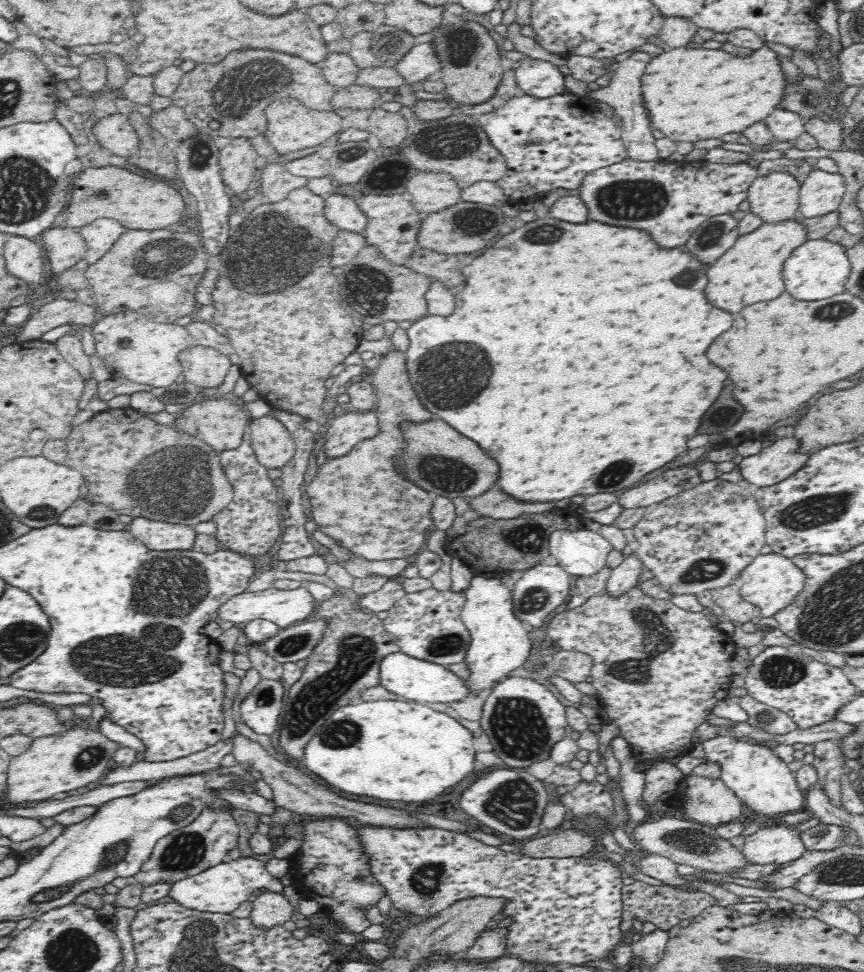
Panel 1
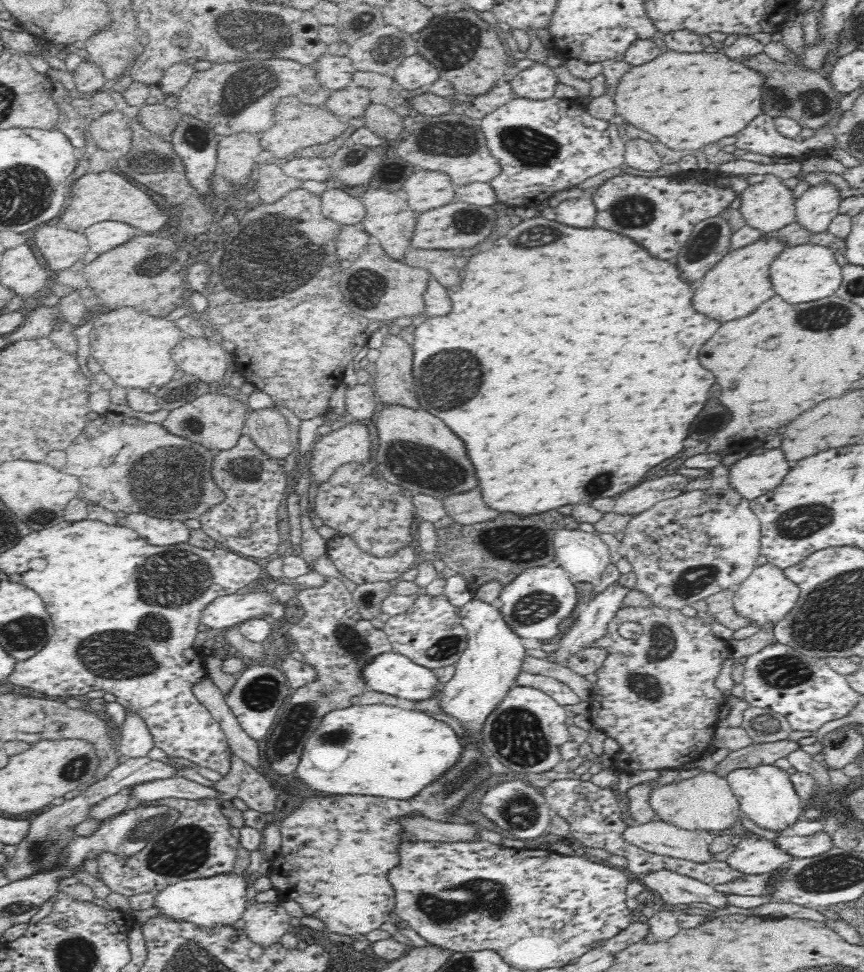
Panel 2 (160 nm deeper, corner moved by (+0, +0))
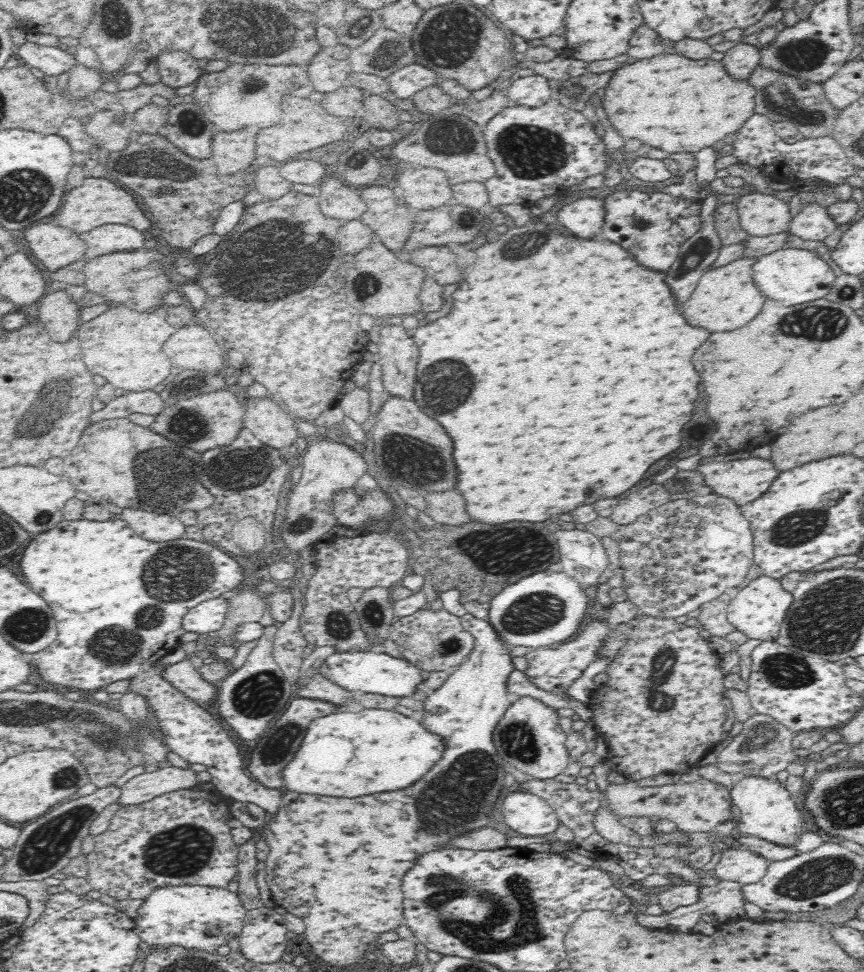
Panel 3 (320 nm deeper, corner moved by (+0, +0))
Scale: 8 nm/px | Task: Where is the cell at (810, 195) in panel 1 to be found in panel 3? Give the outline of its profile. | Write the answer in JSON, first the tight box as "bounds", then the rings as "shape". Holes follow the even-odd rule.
{"bounds":[788,204,837,242],"shape":[[[808,204],[791,218],[788,232],[804,240],[822,242],[837,229],[836,221],[818,204]]]}

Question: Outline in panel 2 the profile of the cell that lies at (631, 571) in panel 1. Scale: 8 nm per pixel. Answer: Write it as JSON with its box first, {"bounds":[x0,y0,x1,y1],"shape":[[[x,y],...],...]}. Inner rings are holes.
{"bounds":[544,583,628,666],"shape":[[[614,583],[601,594],[593,596],[586,609],[578,614],[568,633],[560,637],[556,650],[546,652],[544,659],[565,666],[565,662],[578,651],[590,647],[607,631],[608,623],[616,616],[628,589]]]}

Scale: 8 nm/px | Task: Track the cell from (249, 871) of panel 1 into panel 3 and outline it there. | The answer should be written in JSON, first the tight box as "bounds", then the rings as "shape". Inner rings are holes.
{"bounds":[134,885,247,954],"shape":[[[198,885],[166,886],[154,890],[137,911],[134,931],[152,952],[184,948],[216,954],[217,949],[238,937],[243,929],[247,911],[240,898],[227,888]]]}

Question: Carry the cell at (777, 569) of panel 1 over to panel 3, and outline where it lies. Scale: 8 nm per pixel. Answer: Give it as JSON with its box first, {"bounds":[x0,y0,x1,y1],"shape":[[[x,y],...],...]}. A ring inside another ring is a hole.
{"bounds":[727,575,792,641],"shape":[[[761,575],[750,581],[731,601],[727,610],[727,619],[736,630],[744,633],[749,639],[776,641],[781,631],[786,612],[792,604],[790,592],[782,589],[781,581]]]}

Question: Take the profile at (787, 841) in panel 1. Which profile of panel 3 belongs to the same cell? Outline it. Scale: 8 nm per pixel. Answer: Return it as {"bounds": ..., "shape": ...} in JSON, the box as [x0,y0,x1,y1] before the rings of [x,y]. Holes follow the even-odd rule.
{"bounds":[714,846,769,886],"shape":[[[726,846],[714,866],[714,877],[720,882],[738,882],[742,886],[758,883],[767,874],[769,866],[766,861],[750,850]]]}

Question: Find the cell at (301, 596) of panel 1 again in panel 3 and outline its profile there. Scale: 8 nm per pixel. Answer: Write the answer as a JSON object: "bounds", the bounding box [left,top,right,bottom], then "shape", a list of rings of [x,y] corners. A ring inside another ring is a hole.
{"bounds":[180,598,228,634],"shape":[[[215,598],[206,600],[190,608],[182,620],[180,620],[180,628],[184,632],[196,632],[199,634],[216,633],[226,618],[228,612],[228,601],[224,598]]]}

